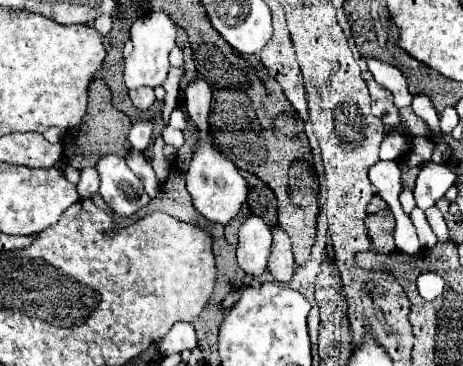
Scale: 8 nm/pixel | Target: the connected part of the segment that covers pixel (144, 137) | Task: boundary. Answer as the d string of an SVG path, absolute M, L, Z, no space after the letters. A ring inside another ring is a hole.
M151 120L135 122L133 128L131 128L131 134L129 134L131 148L137 150L137 152L143 152L143 150L151 144L151 132L153 132L153 124L151 124Z

